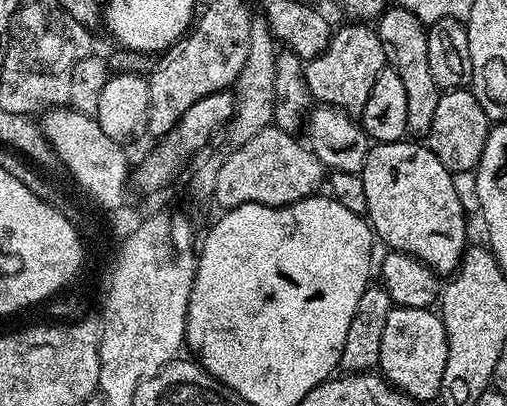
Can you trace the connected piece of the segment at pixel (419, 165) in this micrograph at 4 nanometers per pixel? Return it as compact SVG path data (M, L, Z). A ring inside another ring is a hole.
M418 140L401 142L383 142L371 149L368 160L362 169L364 196L368 196L368 219L375 235L387 242L391 251L410 254L424 264L428 264L440 276L449 276L462 264L462 256L468 249L466 242L466 209L456 197L456 188L452 184L454 175L430 151L429 145L422 146Z

